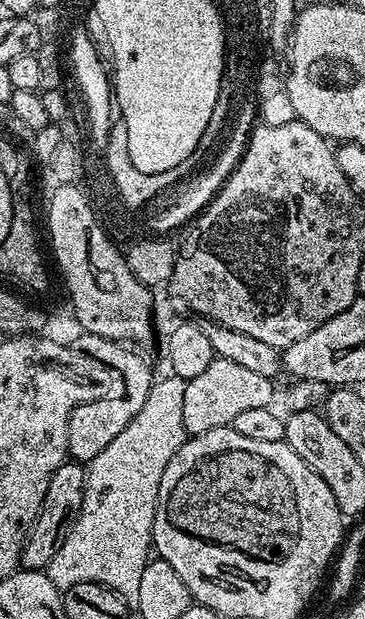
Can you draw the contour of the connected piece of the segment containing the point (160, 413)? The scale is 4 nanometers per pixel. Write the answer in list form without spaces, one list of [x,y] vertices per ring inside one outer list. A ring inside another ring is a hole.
[[[175,375],[154,379],[139,414],[123,426],[107,450],[88,461],[83,506],[47,569],[56,588],[64,590],[79,582],[95,582],[117,592],[126,602],[136,601],[139,581],[151,559],[159,482],[167,462],[175,458],[187,439],[183,426],[184,389],[185,381]]]

